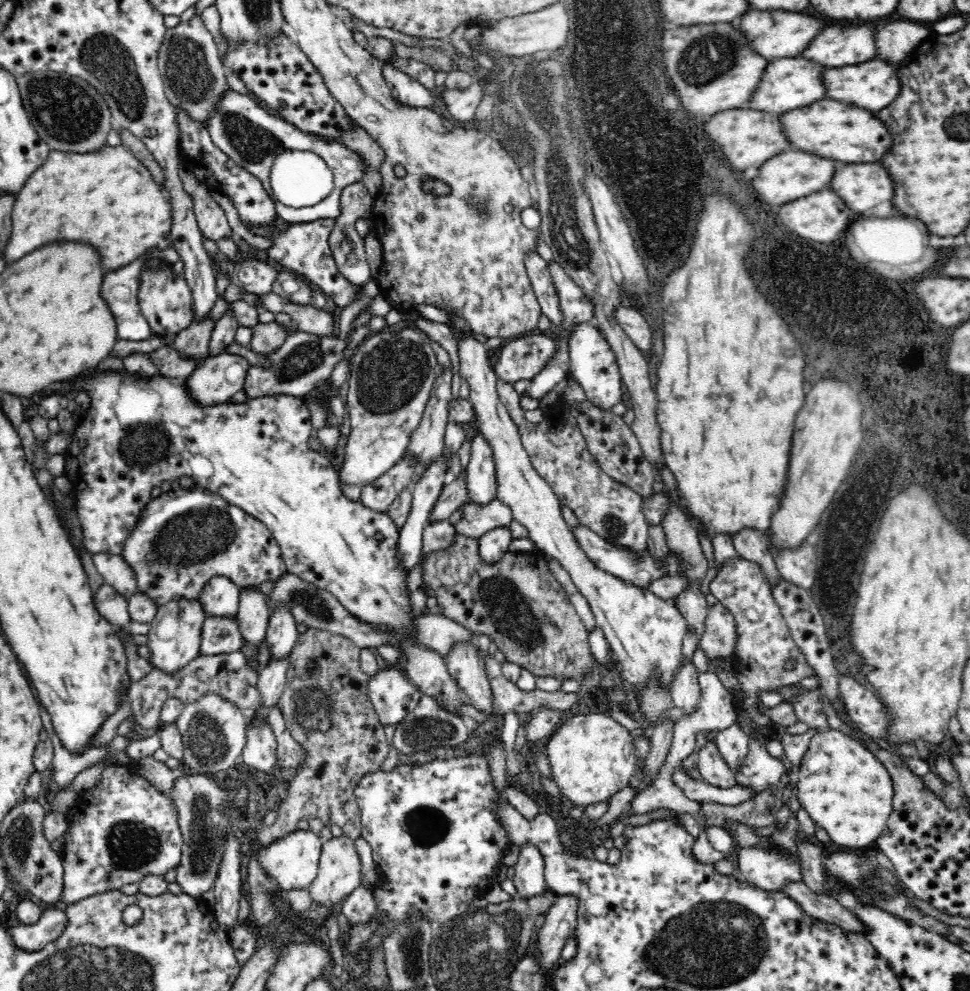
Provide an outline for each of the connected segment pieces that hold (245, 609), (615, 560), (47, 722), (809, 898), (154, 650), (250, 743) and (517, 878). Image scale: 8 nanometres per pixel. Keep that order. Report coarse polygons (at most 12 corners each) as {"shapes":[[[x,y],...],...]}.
{"shapes":[[[241,588],[239,650],[257,676],[269,623],[265,594]],[[570,526],[574,539],[596,567],[637,587],[678,575],[655,559],[614,546],[587,526]],[[48,709],[40,717],[54,748],[54,782],[65,789],[83,770],[107,757],[107,748],[72,755],[57,737]],[[804,882],[780,888],[811,917],[860,933],[862,923],[834,897]],[[199,599],[158,607],[146,644],[152,668],[173,675],[198,656]],[[268,723],[247,728],[241,761],[272,775],[277,741]],[[520,846],[513,898],[530,898],[550,890],[538,848]]]}

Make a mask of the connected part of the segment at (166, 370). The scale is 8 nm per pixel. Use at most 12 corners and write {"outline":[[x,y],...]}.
{"outline":[[170,345],[148,352],[159,375],[184,381],[197,362],[183,360]]}

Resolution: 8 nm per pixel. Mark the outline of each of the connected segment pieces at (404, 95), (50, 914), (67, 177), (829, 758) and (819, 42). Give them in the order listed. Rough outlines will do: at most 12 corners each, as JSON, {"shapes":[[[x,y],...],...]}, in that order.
{"shapes":[[[383,62],[382,74],[396,100],[434,109],[432,91]],[[43,909],[38,922],[9,928],[16,949],[39,951],[62,936],[66,913]],[[122,145],[51,150],[11,212],[6,262],[54,240],[118,272],[170,235]],[[836,730],[800,762],[796,797],[831,842],[874,849],[892,812],[881,760]],[[878,24],[822,29],[800,57],[840,68],[874,59]]]}

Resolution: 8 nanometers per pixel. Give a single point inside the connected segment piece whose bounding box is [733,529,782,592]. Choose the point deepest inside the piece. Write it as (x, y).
(750, 544)

